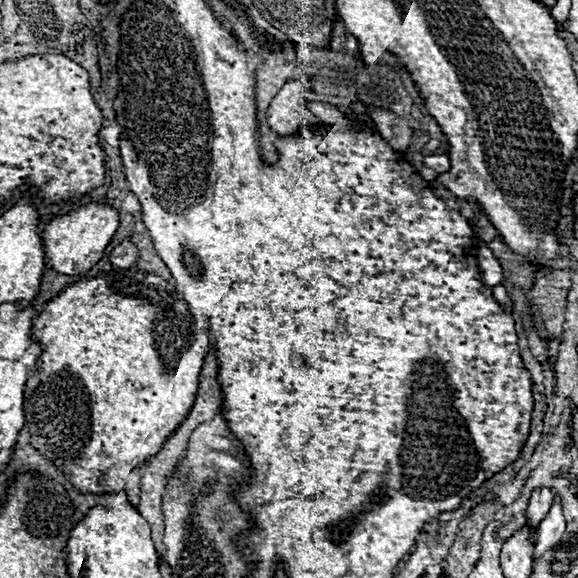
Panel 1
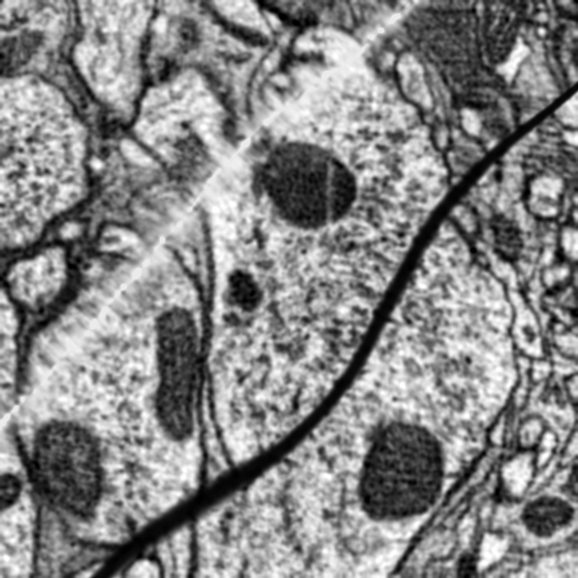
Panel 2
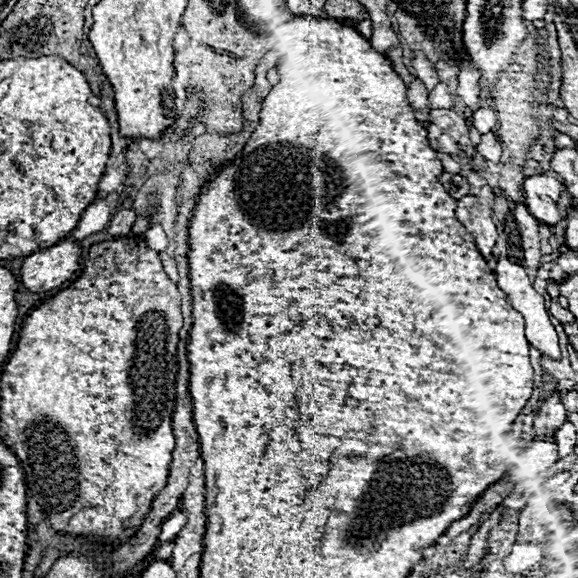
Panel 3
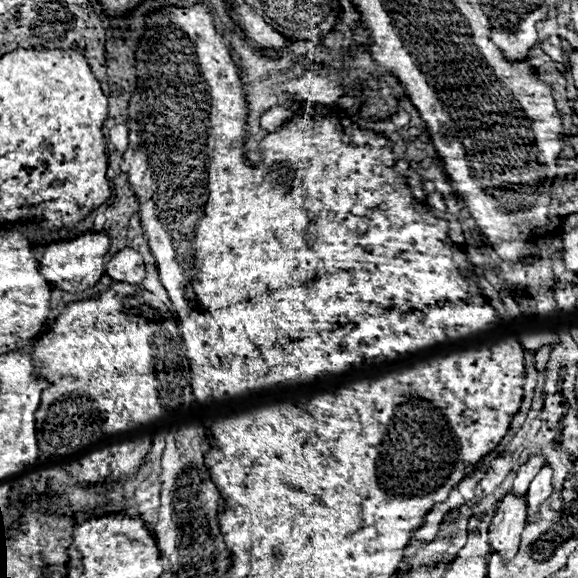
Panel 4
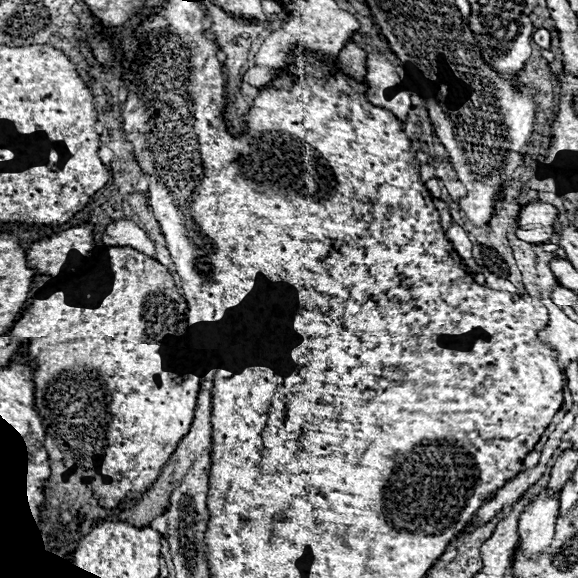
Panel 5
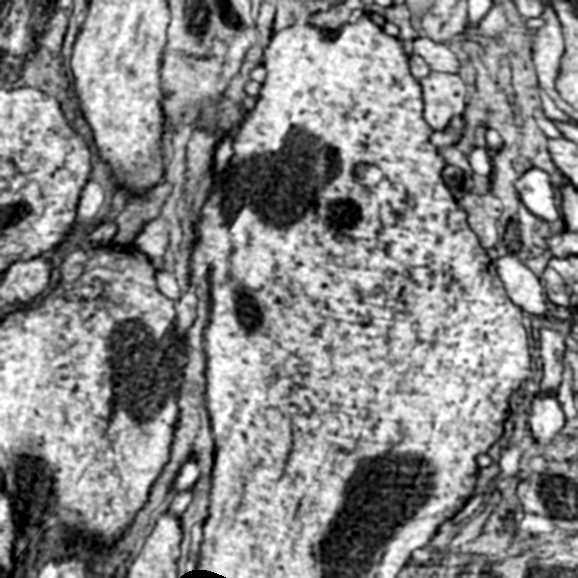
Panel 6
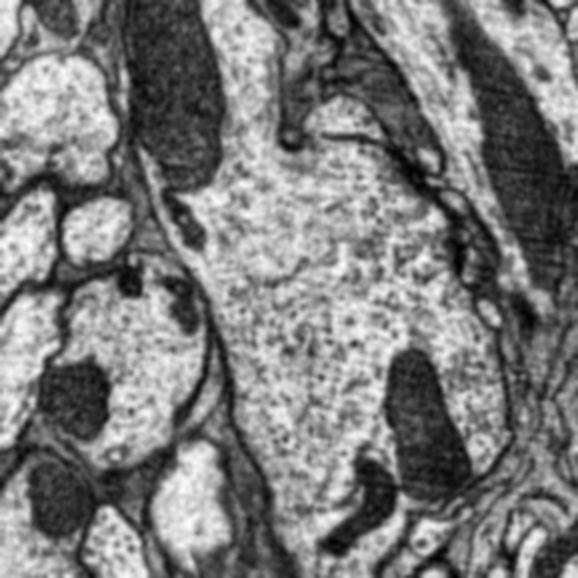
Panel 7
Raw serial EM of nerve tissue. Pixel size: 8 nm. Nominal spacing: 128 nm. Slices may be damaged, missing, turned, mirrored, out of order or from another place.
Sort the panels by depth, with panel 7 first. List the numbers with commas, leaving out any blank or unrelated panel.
7, 1, 4, 5, 2, 3, 6

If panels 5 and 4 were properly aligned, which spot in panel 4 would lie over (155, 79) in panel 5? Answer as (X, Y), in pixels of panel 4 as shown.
(167, 107)

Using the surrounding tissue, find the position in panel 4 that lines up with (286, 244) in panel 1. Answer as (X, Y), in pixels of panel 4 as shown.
(260, 284)

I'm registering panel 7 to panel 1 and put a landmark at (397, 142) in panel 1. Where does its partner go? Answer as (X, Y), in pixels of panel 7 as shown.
(395, 132)

